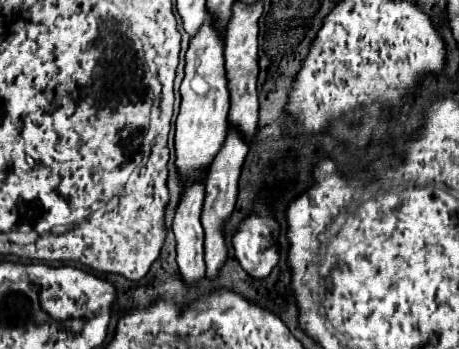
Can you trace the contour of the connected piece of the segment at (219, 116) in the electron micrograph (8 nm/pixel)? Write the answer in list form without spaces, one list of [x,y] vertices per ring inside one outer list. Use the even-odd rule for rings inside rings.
[[[207,16],[199,34],[191,40],[187,50],[185,78],[181,84],[181,112],[177,116],[175,132],[175,168],[179,174],[181,188],[193,186],[205,180],[211,162],[223,148],[223,136],[227,136],[227,112],[229,112],[229,90],[225,78],[225,58],[223,40],[211,28],[211,16]]]

